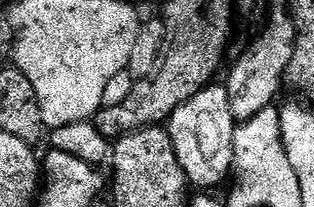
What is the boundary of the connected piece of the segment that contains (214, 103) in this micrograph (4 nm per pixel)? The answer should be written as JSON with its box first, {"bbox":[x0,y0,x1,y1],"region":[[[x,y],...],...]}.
{"bbox":[166,82,234,190],"region":[[[213,82],[207,88],[202,89],[194,98],[190,98],[166,122],[168,138],[172,142],[172,155],[176,158],[176,167],[184,174],[185,181],[189,185],[197,184],[200,190],[212,190],[215,184],[220,184],[232,169],[232,138],[234,121],[230,114],[230,102],[228,90],[223,83]]]}

